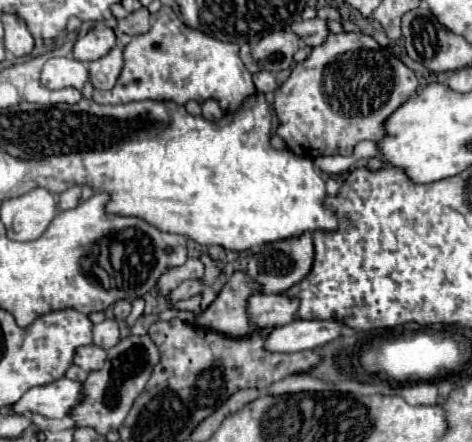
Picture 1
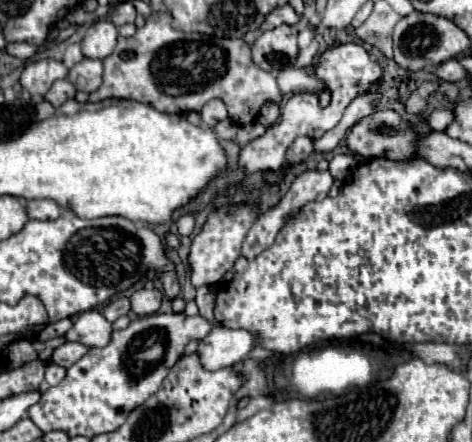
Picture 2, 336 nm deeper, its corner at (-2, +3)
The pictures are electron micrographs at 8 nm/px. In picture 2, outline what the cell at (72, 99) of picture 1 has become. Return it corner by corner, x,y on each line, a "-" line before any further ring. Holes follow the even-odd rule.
60,79
50,87
50,91
44,95
44,99
48,99
52,105
62,105
68,99
74,99
74,95
76,95
76,87
68,79

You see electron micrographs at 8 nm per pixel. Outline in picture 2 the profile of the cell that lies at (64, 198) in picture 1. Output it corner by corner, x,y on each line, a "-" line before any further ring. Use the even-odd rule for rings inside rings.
52,199
26,201
26,209
32,219
58,219
60,217
60,205

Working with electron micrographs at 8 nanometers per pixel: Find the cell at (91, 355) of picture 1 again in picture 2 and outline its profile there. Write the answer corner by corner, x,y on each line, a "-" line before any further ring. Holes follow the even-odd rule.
66,341
64,345
60,345
60,347
54,351
54,355
52,355
52,363
56,363
56,365
68,369
68,367
74,365
78,359
82,359
86,353
88,353
88,347
86,347
86,345

